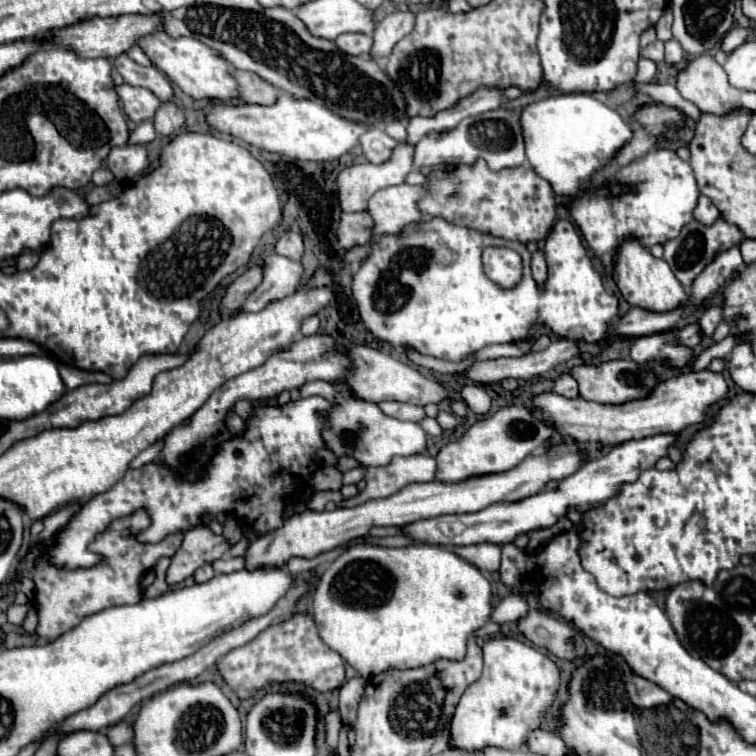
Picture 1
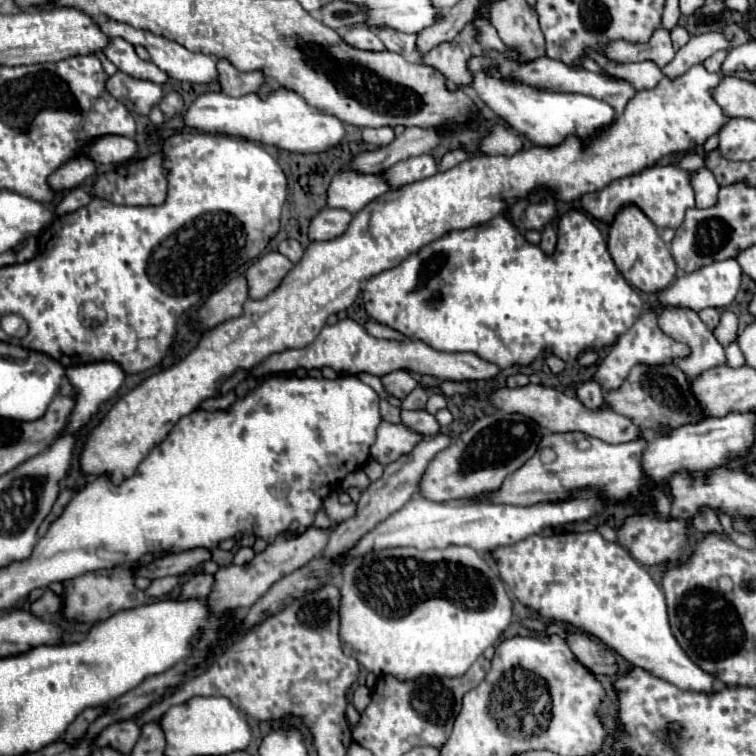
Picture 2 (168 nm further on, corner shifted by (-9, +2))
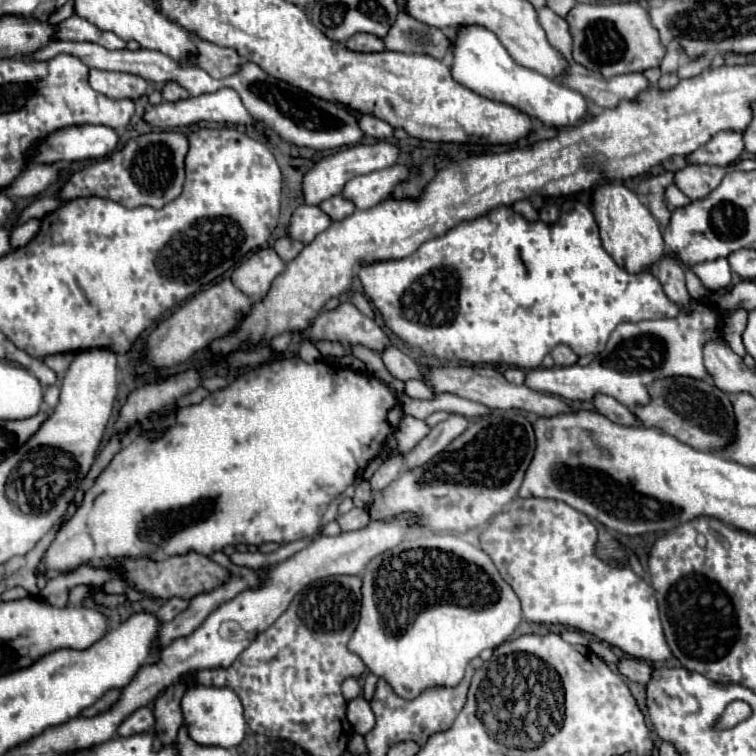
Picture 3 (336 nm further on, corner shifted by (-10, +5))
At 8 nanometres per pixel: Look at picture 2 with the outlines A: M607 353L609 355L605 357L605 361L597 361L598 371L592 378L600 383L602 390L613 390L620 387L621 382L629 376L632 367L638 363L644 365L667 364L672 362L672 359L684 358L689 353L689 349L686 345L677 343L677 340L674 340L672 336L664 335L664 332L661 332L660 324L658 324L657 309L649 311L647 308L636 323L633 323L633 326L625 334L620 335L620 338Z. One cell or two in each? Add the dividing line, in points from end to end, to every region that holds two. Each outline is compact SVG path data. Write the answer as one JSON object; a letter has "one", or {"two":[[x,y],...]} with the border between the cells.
{"A":"one"}

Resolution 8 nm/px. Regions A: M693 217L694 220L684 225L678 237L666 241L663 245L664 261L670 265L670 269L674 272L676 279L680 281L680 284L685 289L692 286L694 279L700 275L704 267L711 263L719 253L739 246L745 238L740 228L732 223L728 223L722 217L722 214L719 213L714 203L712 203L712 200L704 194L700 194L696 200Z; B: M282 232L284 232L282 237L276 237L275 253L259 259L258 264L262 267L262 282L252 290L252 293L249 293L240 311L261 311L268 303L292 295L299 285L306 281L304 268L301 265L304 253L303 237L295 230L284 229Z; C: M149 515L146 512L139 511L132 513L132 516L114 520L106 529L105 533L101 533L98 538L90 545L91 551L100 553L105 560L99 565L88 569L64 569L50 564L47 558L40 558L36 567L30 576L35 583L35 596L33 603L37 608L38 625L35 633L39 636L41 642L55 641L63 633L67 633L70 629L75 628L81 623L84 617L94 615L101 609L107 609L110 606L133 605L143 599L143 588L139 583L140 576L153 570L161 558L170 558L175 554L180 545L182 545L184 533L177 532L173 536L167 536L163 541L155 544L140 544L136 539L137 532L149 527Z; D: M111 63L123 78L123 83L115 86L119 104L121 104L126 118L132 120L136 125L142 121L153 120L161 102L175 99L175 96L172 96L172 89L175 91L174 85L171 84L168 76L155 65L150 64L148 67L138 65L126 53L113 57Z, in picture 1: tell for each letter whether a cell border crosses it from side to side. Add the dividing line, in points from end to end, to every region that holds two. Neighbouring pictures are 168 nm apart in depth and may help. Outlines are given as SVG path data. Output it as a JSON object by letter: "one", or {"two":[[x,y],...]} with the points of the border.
{"A":{"two":[[721,214],[710,224],[694,220]]},"B":{"two":[[274,253],[287,256],[300,262]]},"C":"one","D":{"two":[[123,82],[148,88],[161,101]]}}

